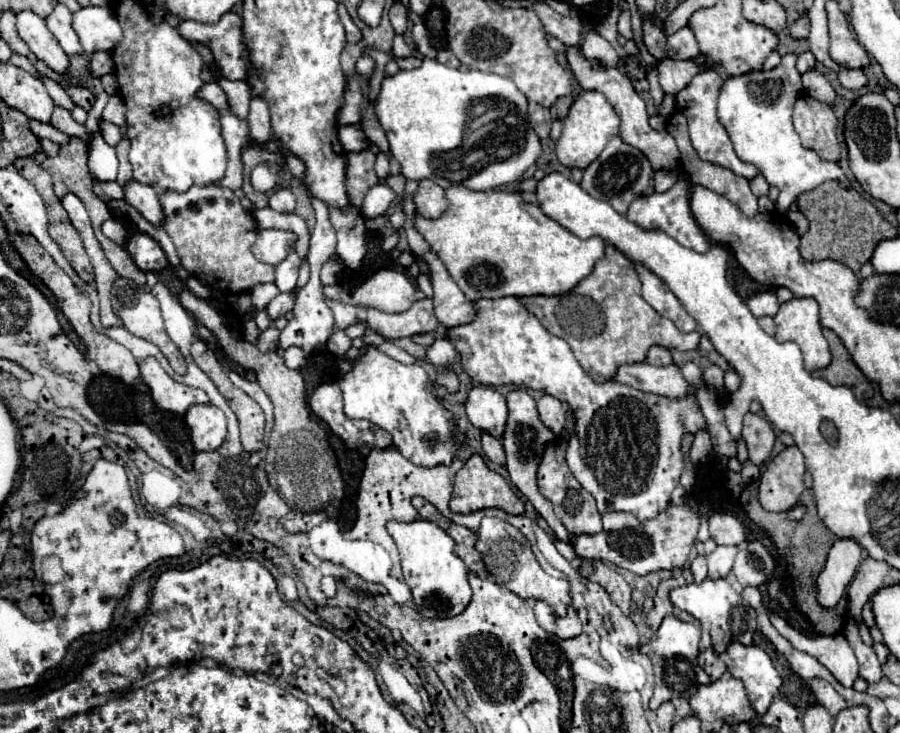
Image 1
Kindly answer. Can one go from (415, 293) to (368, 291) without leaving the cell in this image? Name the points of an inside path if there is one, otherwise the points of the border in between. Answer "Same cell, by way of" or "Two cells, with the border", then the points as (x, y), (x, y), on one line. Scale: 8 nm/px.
Same cell, by way of (392, 294)

